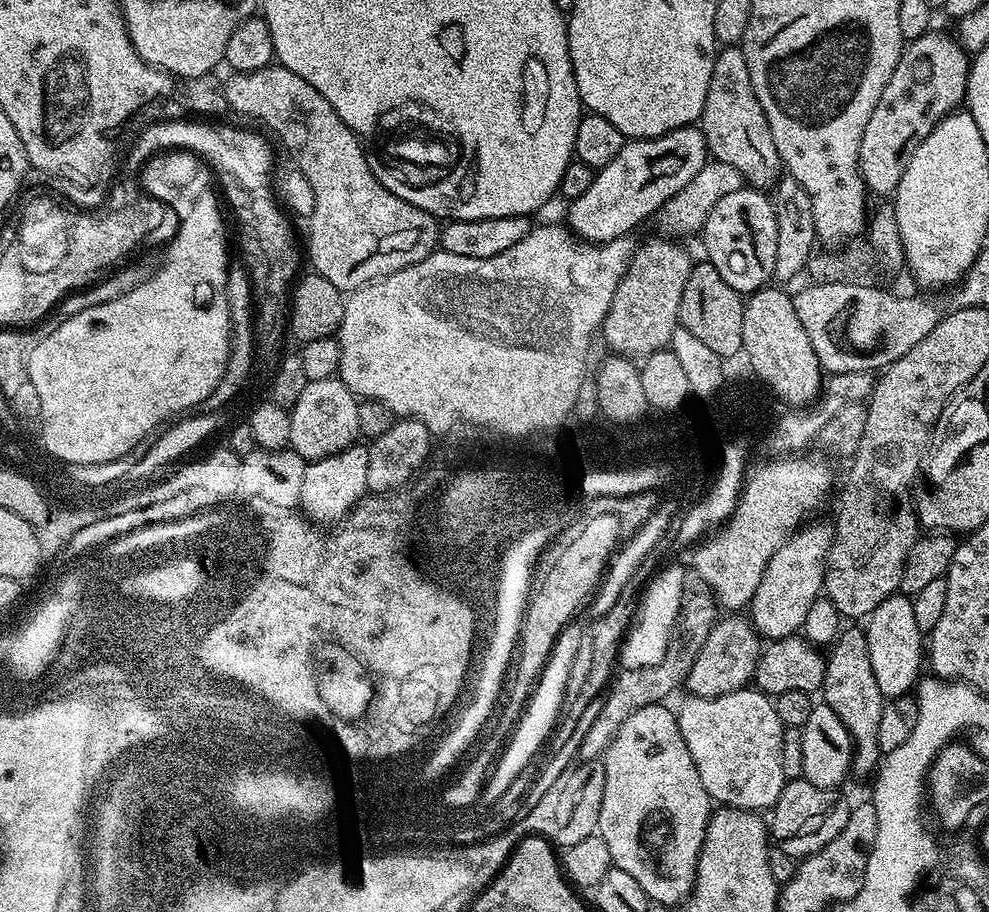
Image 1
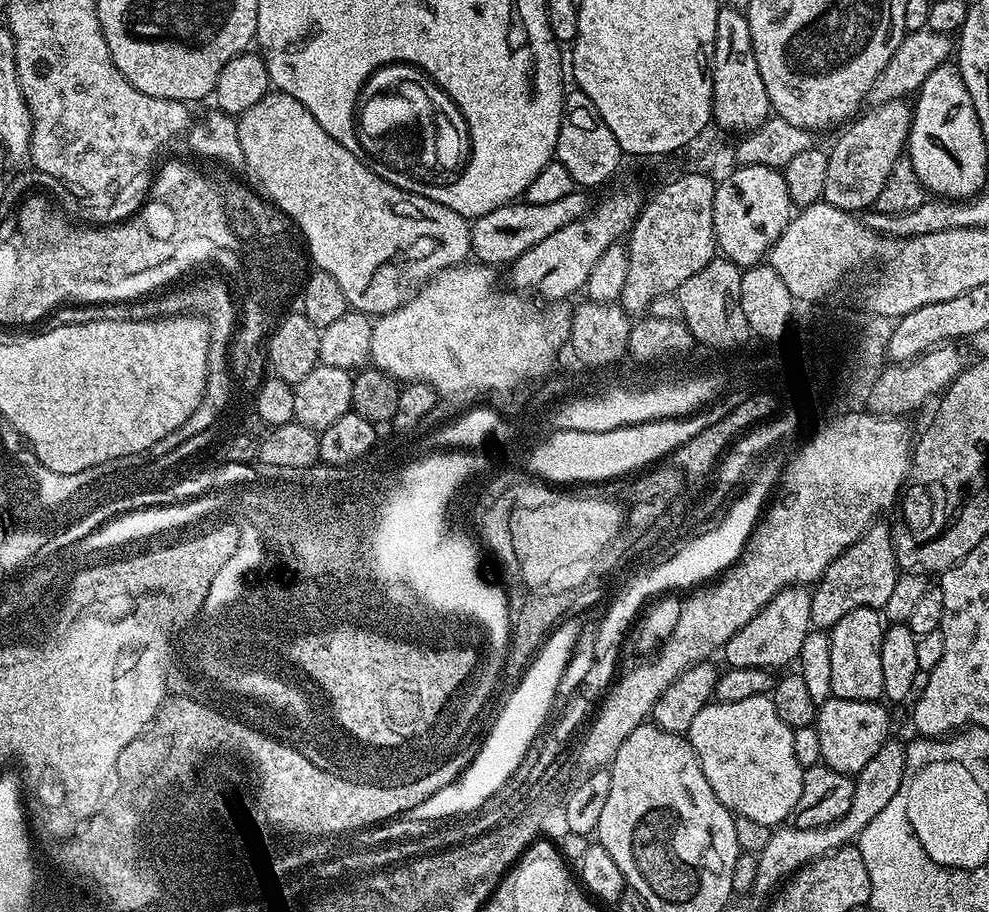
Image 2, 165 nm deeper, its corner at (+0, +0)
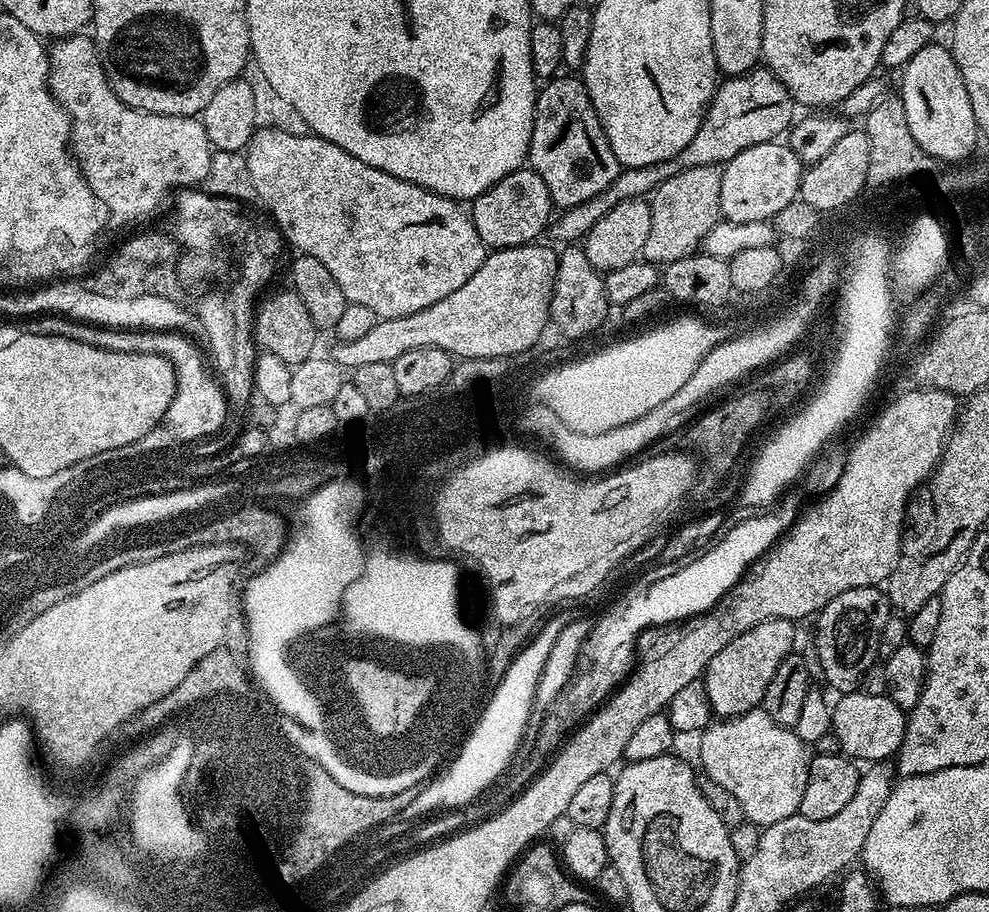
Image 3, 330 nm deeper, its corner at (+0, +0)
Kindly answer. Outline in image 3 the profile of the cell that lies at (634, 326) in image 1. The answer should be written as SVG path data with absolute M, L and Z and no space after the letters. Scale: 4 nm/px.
M715 164L684 168L659 184L650 196L650 238L646 238L643 259L648 262L667 262L693 255L703 245L706 234L710 234L712 227L722 219L721 190L722 171Z

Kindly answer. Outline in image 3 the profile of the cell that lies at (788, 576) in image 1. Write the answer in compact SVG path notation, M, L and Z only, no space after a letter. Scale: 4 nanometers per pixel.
M767 620L746 630L746 634L734 638L730 646L710 658L702 683L708 704L717 717L741 716L763 705L766 686L770 686L770 678L774 678L774 670L778 670L785 658L793 655L796 628L791 620Z

